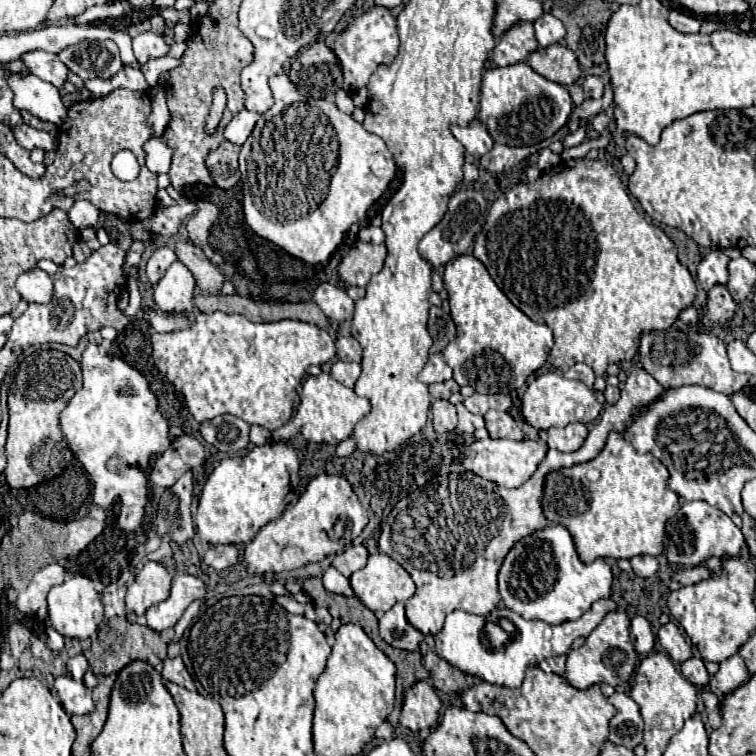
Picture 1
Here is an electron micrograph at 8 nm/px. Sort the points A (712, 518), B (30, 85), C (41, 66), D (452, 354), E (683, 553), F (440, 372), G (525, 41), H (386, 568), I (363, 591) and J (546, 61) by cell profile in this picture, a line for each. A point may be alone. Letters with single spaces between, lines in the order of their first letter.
A E
B
C
D
F
G
H I
J

